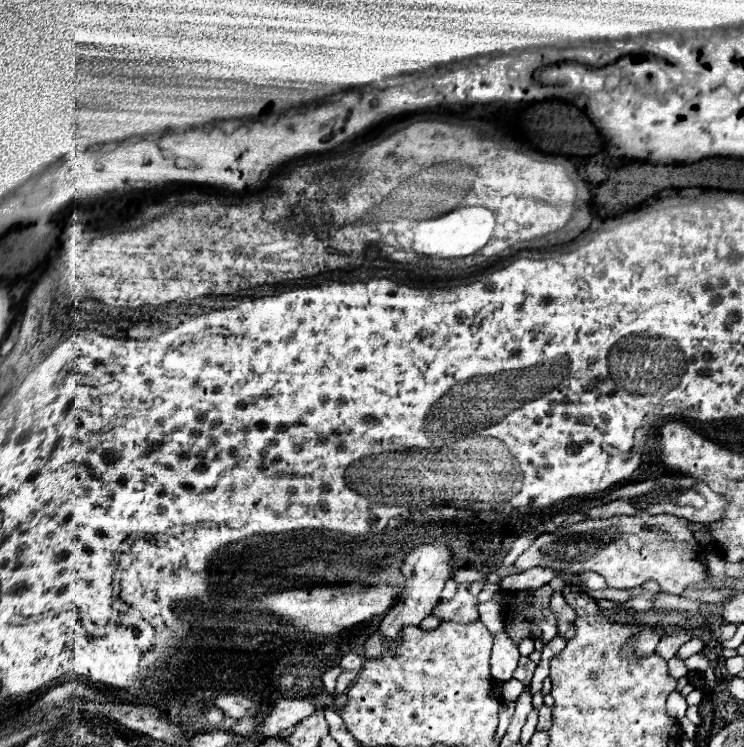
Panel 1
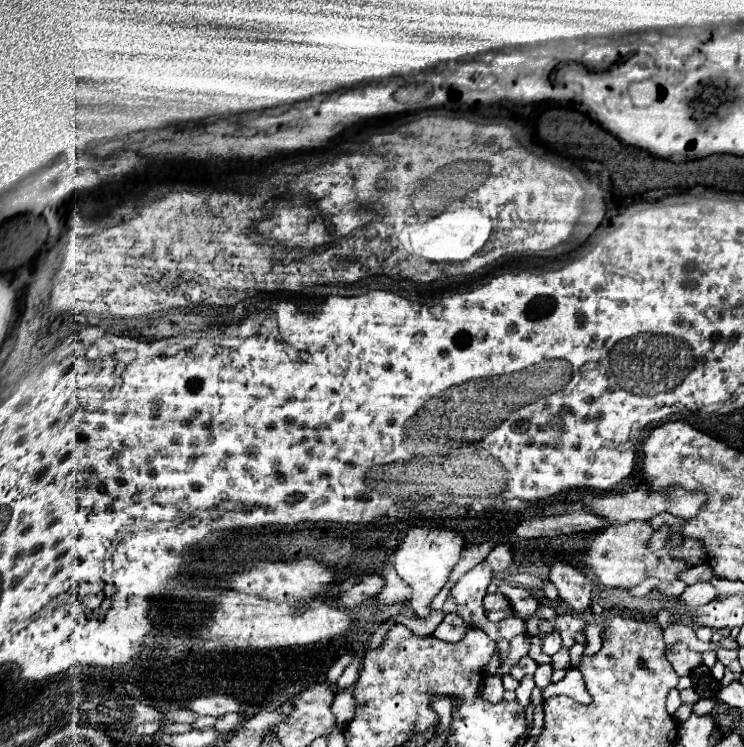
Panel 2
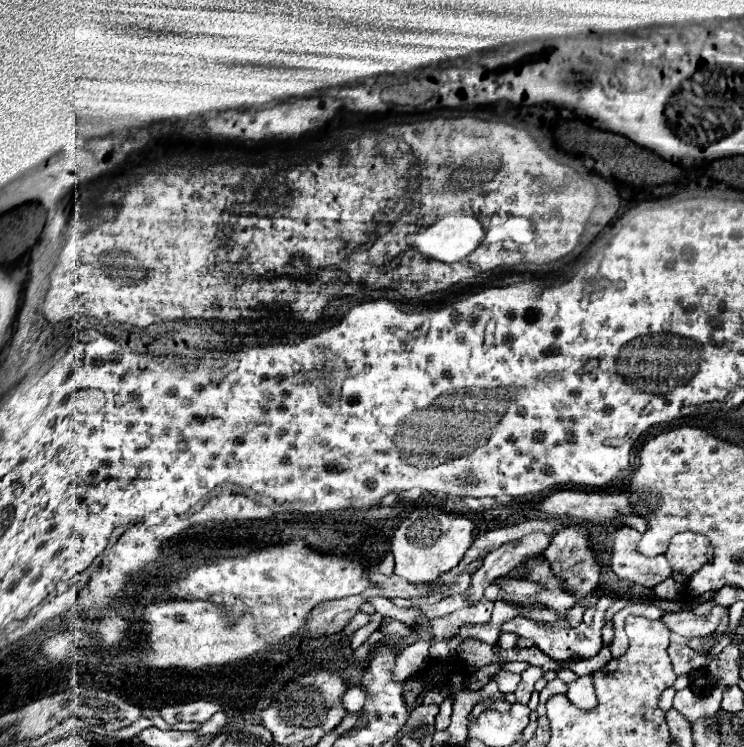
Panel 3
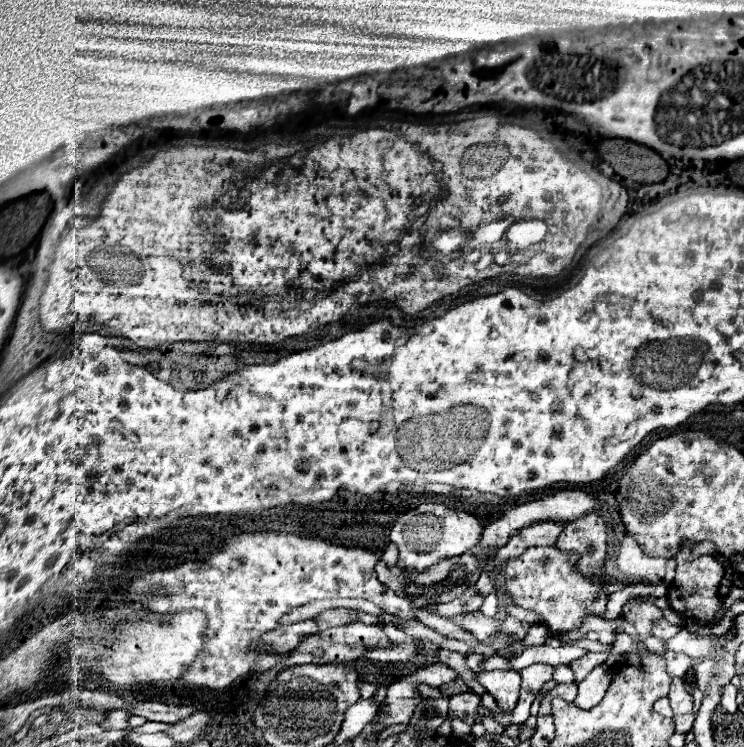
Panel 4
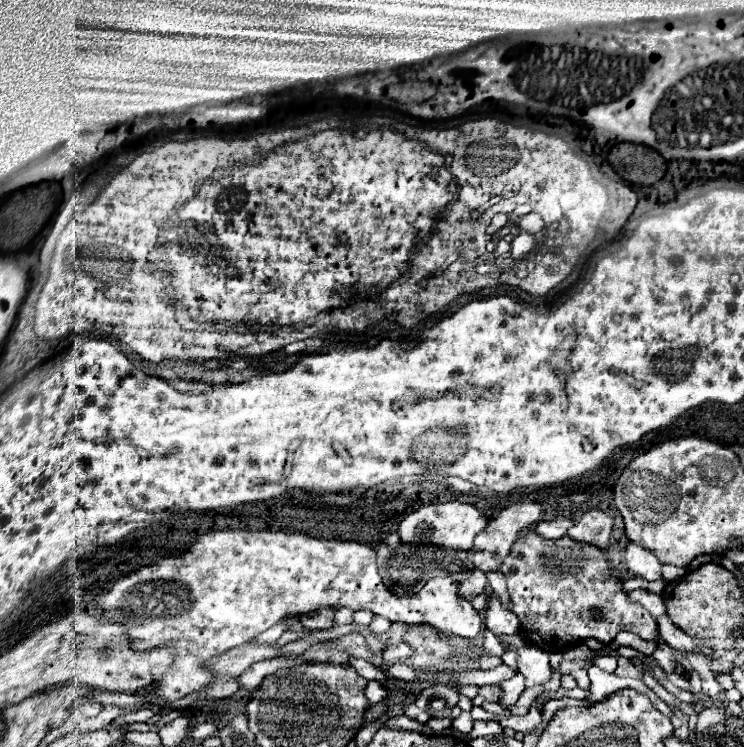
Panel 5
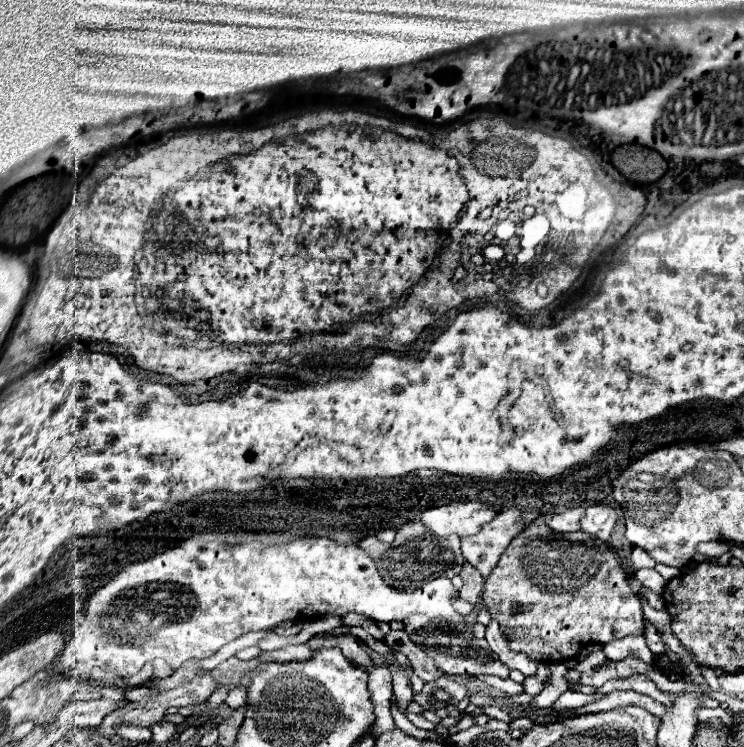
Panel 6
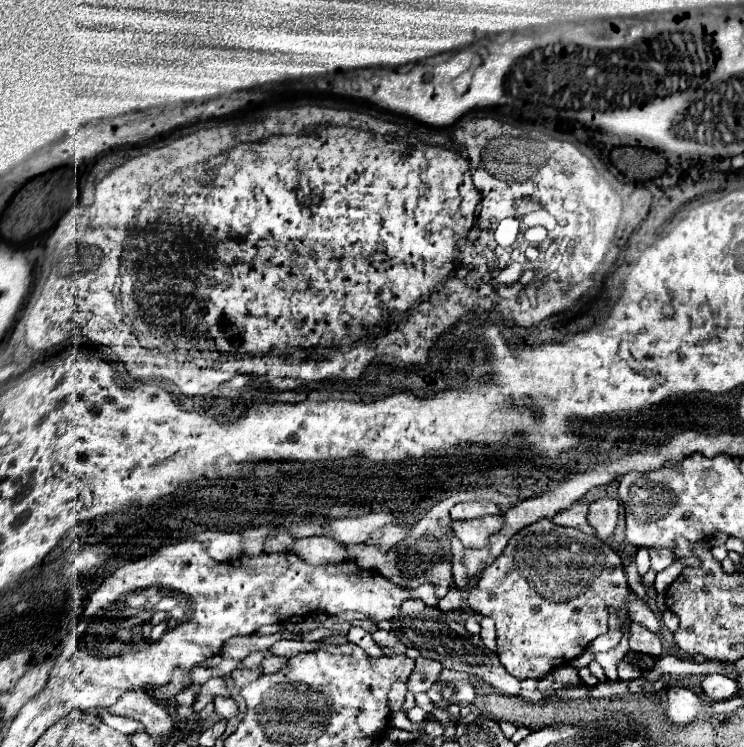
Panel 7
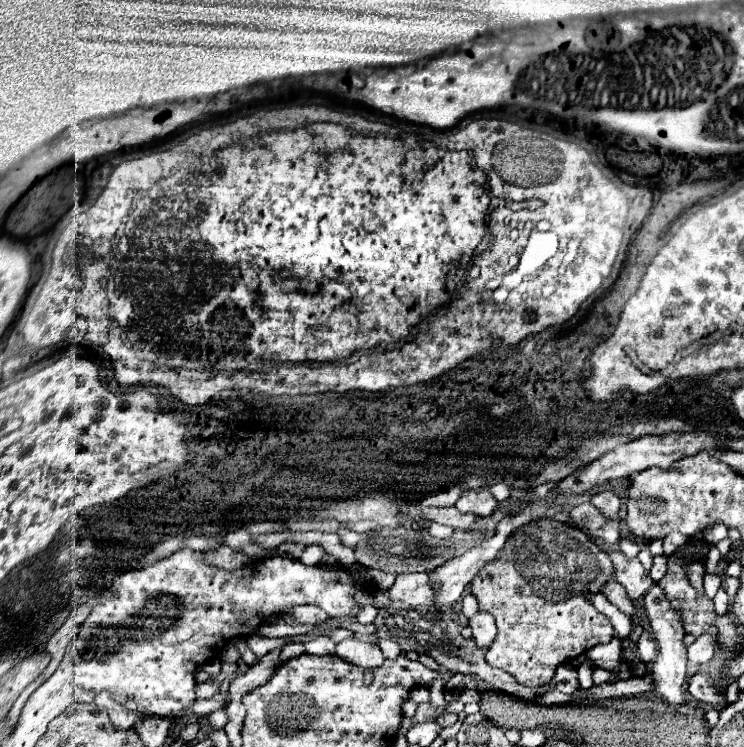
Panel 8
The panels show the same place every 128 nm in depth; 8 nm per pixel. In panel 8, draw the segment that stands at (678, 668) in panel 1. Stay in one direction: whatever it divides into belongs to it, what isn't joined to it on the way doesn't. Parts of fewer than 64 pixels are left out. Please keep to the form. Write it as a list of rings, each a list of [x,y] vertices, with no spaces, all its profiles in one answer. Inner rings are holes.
[[[644,630],[640,640],[638,640],[638,654],[640,660],[644,662],[652,662],[656,658],[656,640],[652,640],[652,632]]]

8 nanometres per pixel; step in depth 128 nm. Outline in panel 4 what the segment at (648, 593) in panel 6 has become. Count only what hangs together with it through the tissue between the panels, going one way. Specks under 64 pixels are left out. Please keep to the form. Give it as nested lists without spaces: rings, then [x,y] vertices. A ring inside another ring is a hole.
[[[630,598],[622,608],[622,616],[626,622],[632,622],[638,638],[648,638],[652,636],[654,618],[662,618],[662,610],[658,610],[652,602],[640,602],[636,598]]]

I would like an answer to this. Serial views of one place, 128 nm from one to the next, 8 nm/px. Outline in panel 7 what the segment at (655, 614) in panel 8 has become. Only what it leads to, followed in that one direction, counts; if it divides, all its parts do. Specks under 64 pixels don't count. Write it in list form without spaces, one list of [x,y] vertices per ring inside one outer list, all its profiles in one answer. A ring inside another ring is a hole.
[[[668,680],[666,716],[668,716],[670,724],[684,728],[684,724],[690,724],[692,720],[696,720],[696,716],[704,710],[706,704],[708,704],[708,700],[702,694],[686,688],[684,684],[680,684],[676,680]]]

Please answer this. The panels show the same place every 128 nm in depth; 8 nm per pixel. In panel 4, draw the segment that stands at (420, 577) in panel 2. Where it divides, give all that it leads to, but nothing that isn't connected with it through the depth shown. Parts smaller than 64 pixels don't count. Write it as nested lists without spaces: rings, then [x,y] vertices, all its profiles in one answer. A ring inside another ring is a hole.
[[[420,504],[418,508],[408,510],[396,520],[390,532],[390,540],[398,544],[400,550],[398,564],[402,570],[408,572],[424,572],[444,558],[460,556],[472,550],[480,542],[480,536],[482,536],[482,526],[472,514],[464,510],[446,508],[444,504]]]

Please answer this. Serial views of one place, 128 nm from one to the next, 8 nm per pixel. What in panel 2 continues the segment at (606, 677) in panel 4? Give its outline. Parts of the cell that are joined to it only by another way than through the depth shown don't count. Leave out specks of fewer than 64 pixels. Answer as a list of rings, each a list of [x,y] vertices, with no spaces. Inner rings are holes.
[[[568,668],[566,676],[558,684],[550,684],[550,686],[546,686],[542,690],[542,698],[544,700],[548,700],[552,696],[558,696],[558,694],[570,696],[570,698],[574,698],[576,702],[582,702],[582,704],[590,704],[592,702],[592,696],[586,692],[582,674],[576,668]]]

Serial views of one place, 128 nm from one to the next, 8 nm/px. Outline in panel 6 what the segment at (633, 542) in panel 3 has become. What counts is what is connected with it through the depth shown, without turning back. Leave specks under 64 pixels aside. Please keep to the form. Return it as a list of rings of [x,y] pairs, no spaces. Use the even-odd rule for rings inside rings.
[[[634,548],[632,554],[630,554],[630,560],[632,560],[632,566],[636,570],[640,570],[640,568],[654,568],[656,566],[652,556],[648,556],[648,552],[644,552],[642,548]]]

